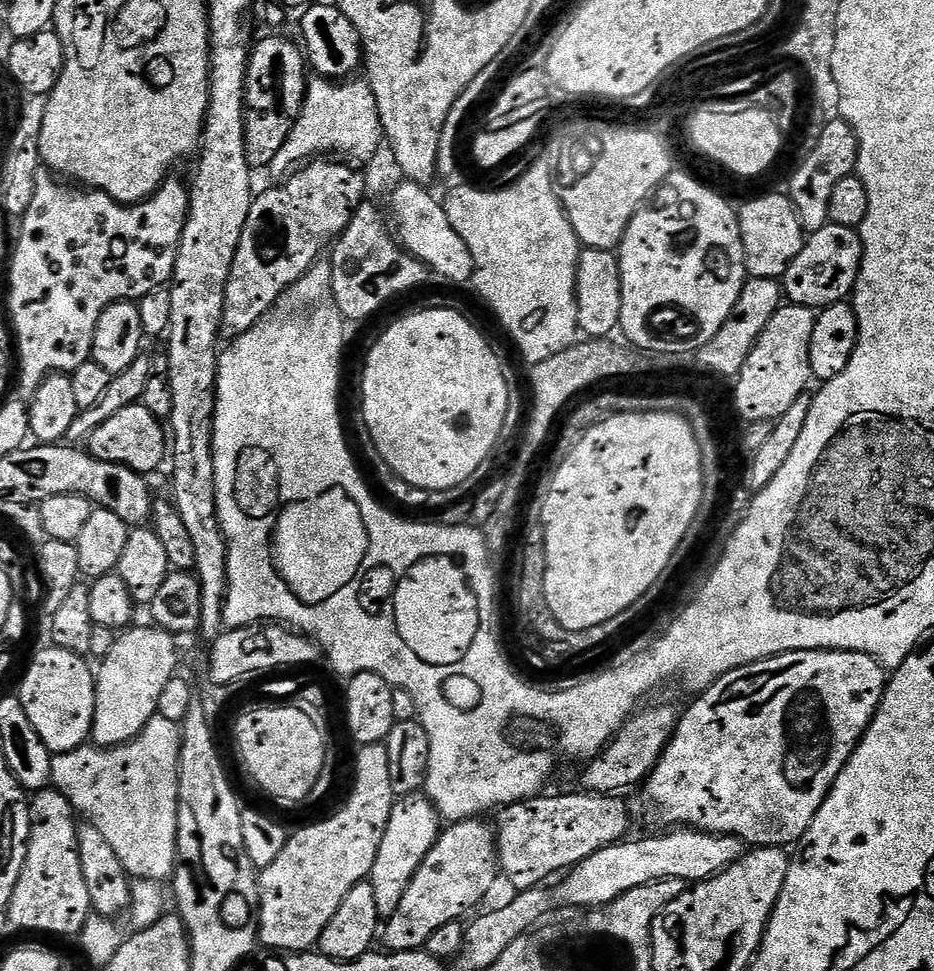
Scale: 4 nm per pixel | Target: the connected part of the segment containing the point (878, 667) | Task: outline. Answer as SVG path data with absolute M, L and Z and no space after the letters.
M806 650L805 652L787 652L781 656L772 656L768 660L759 660L753 664L747 664L742 666L738 670L730 670L722 678L718 678L710 687L703 689L699 693L700 696L693 702L692 706L683 713L680 719L680 723L677 725L676 733L672 736L672 740L668 744L668 748L664 751L664 755L661 756L658 763L652 773L648 776L646 781L646 789L648 788L648 796L656 803L656 812L662 819L668 823L668 826L683 826L686 828L697 828L700 832L716 832L720 836L738 836L747 845L759 846L762 848L784 848L789 846L788 844L799 845L803 841L804 835L810 830L810 826L814 822L818 810L822 806L822 802L828 797L828 792L831 791L839 775L842 774L842 770L850 758L854 754L857 746L860 744L860 740L863 739L869 727L872 725L872 720L876 717L876 712L880 709L880 704L883 702L884 695L886 693L886 669L875 656L870 654L862 654L861 652L833 652L831 650L825 650L822 652L815 652L814 650Z

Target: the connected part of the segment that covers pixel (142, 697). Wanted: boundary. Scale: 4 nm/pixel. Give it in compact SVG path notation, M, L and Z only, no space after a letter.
M155 626L136 627L129 627L117 635L114 650L110 650L110 654L106 654L106 658L99 661L98 671L95 673L96 705L91 739L100 746L125 744L136 737L158 715L158 698L162 694L162 689L178 672L176 663L179 662L180 656L176 653L177 637Z

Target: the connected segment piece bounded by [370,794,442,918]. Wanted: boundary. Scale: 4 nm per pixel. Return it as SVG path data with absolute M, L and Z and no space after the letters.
M413 794L393 803L390 822L386 826L382 846L378 846L378 858L374 858L370 877L374 886L374 900L378 902L378 914L381 918L390 917L394 910L398 910L402 894L406 894L406 886L414 878L418 866L422 866L426 854L430 854L430 850L436 845L441 831L442 817L427 795Z

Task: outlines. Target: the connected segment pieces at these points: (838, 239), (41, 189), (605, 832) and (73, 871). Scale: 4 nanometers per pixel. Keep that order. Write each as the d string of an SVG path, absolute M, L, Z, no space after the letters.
M829 223L805 239L802 250L782 277L782 292L787 303L813 310L845 303L856 291L864 247L857 229Z
M41 170L36 176L34 186L34 198L30 202L30 210L19 221L20 237L15 237L14 251L11 253L12 273L8 276L8 284L12 289L8 292L8 308L12 311L10 315L10 328L14 333L14 348L18 353L18 380L20 376L19 395L30 398L42 386L45 378L54 372L70 374L78 366L82 366L86 361L92 359L92 343L94 342L94 330L98 326L98 318L112 304L121 302L139 302L143 296L150 294L154 290L164 288L169 283L174 274L174 266L178 262L178 246L182 242L182 230L186 226L188 217L188 193L189 185L184 184L175 178L169 178L161 184L160 189L148 200L143 200L140 204L120 204L114 198L110 198L104 192L95 190L85 190L80 186L69 186L61 182L53 173Z
M577 790L565 796L544 795L507 805L499 813L500 828L498 824L495 834L500 867L512 875L515 887L520 890L543 885L547 876L571 870L590 858L590 854L625 839L632 824L627 806L616 794L603 796L600 792Z
M51 786L35 793L28 809L30 834L26 862L22 866L22 874L18 874L18 886L14 886L14 894L6 909L8 919L13 929L25 928L28 932L75 937L94 912L78 850L78 813L71 802Z

